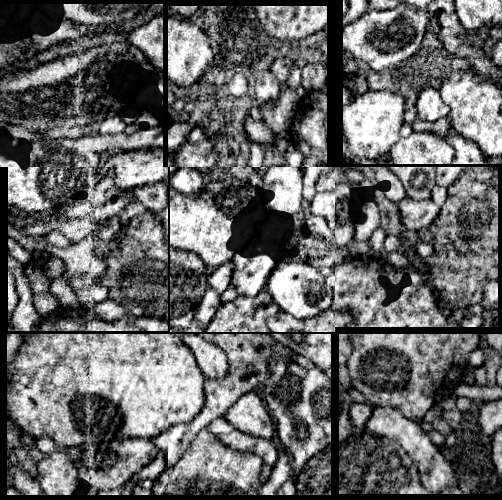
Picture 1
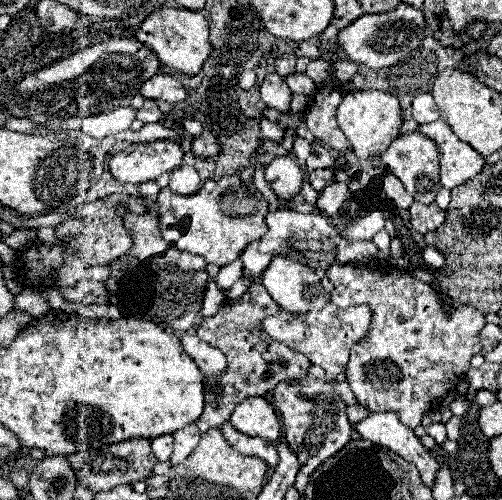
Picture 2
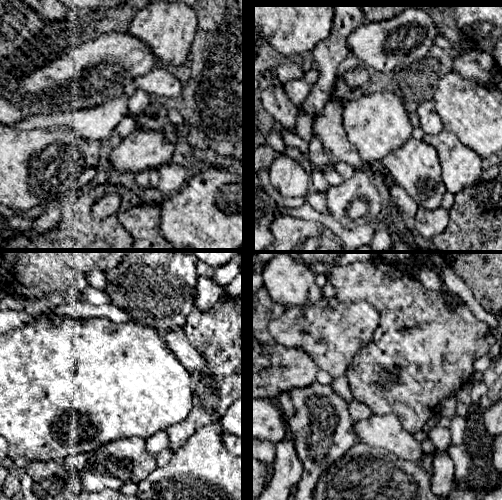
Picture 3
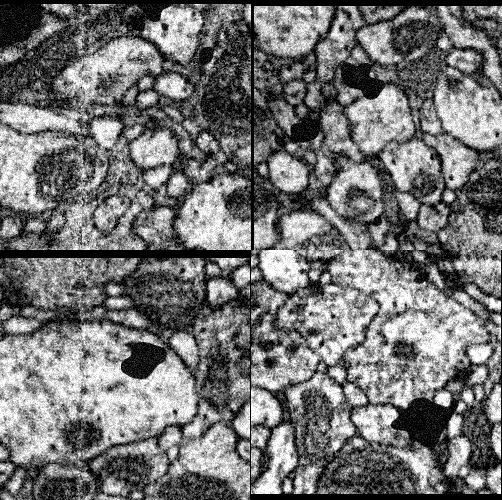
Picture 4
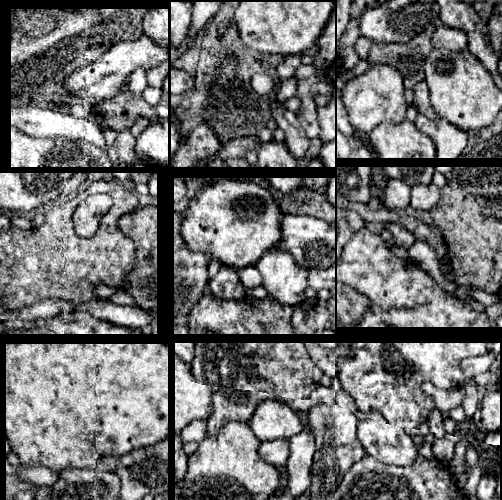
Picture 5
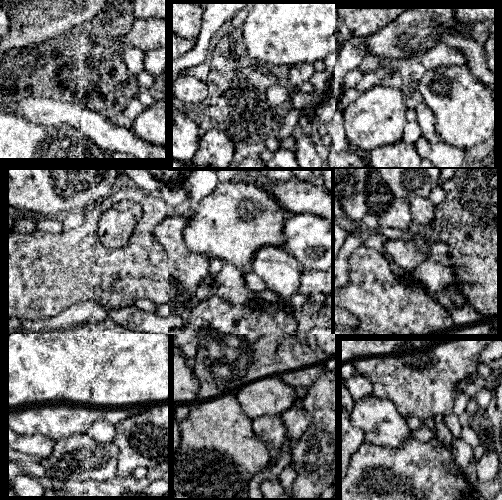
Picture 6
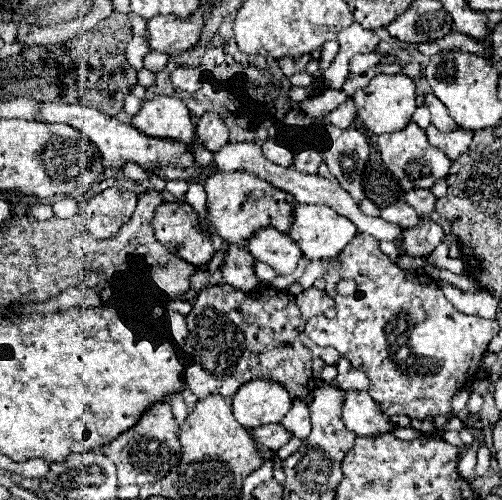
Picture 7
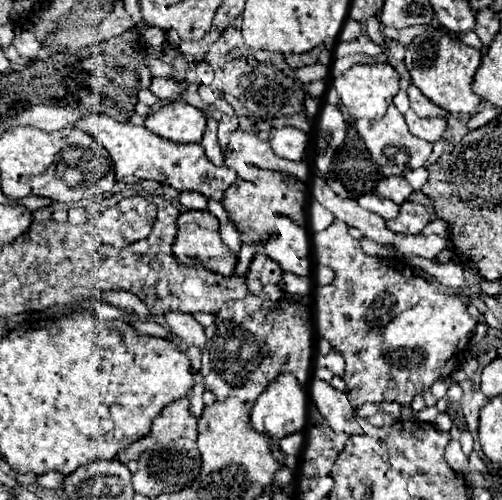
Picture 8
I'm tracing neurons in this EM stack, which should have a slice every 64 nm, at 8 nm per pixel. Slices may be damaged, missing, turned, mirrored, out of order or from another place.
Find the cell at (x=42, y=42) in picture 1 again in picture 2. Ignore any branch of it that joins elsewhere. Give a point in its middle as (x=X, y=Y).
(x=54, y=19)

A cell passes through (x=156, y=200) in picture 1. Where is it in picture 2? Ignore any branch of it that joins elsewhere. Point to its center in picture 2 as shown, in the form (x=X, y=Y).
(x=149, y=192)

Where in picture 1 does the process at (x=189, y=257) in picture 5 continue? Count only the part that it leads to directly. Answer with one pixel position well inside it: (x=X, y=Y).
(x=148, y=277)

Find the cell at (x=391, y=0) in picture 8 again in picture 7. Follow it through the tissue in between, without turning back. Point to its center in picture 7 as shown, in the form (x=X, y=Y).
(x=427, y=21)

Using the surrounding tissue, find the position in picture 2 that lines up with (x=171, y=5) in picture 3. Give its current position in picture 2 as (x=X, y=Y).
(x=180, y=8)

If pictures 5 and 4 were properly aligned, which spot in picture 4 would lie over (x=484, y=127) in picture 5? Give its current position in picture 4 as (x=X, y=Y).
(x=493, y=144)

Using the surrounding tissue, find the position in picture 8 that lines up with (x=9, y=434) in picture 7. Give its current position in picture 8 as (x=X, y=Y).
(x=23, y=444)

